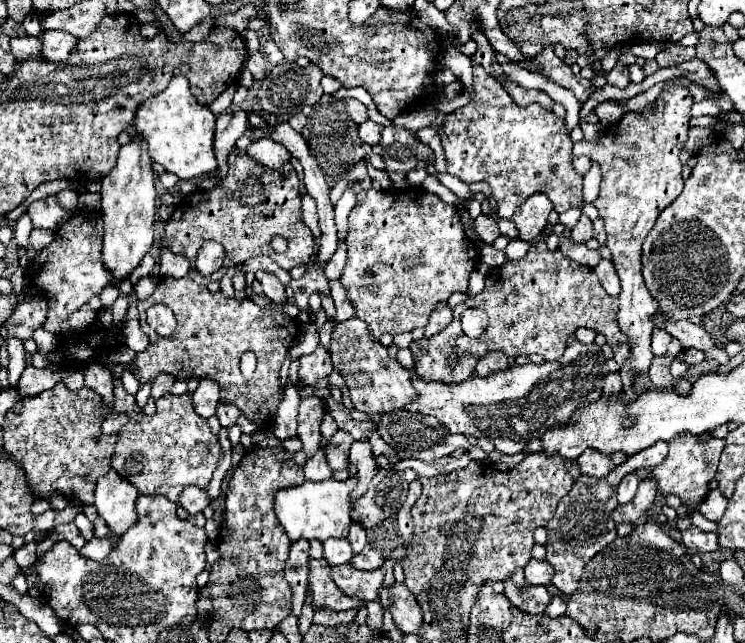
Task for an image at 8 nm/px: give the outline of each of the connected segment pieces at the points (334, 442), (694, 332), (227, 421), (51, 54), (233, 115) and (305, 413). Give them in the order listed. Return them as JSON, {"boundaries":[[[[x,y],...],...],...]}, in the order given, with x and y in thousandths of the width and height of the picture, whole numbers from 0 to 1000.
{"boundaries":[[[[452,670],[442,689],[439,689],[439,720],[444,729],[466,729],[468,723],[468,695],[471,695],[471,677]]],[[[909,499],[909,502],[901,502],[901,505],[893,505],[893,512],[914,530],[917,540],[933,540],[933,543],[941,543],[949,555],[957,555],[965,568],[973,568],[979,565],[979,552],[976,546],[968,540],[968,537],[960,537],[952,524],[952,518],[941,509],[941,505],[933,505],[928,499]]],[[[299,627],[299,636],[291,636],[289,649],[294,652],[294,658],[297,658],[299,664],[307,664],[307,661],[315,661],[315,658],[318,658],[321,636],[315,636],[315,630],[310,630],[310,627],[305,627],[305,630]]],[[[58,48],[55,89],[63,95],[87,95],[103,76],[103,58],[85,48]]],[[[302,173],[291,182],[291,201],[286,216],[286,232],[291,238],[291,272],[302,278],[305,244],[315,232],[315,219],[332,207],[332,179],[329,173]]],[[[415,617],[403,624],[400,636],[399,677],[407,689],[407,701],[412,714],[423,708],[428,698],[430,658],[436,644],[435,627],[431,619]]]]}

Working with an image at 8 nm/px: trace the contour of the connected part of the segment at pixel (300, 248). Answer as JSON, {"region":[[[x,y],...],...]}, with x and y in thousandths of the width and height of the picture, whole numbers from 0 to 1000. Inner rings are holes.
{"region":[[[313,266],[313,272],[305,275],[305,294],[297,285],[291,294],[278,297],[275,309],[256,316],[254,322],[240,322],[221,350],[227,387],[248,397],[259,409],[272,375],[286,372],[302,384],[302,415],[318,415],[345,397],[358,397],[380,415],[409,412],[420,390],[420,365],[404,341],[404,300],[391,300],[396,291],[385,288],[388,278],[396,275],[358,266],[356,278],[358,291],[366,288],[366,300],[348,300],[348,272],[340,272],[340,266],[334,266],[334,272],[329,266]],[[369,362],[385,372],[388,387],[383,393],[369,393],[361,384],[361,372]]]}

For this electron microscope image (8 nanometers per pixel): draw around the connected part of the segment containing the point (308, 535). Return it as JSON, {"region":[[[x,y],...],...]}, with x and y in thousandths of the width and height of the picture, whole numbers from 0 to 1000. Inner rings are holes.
{"region":[[[468,742],[463,748],[452,745],[436,745],[436,748],[409,748],[399,757],[385,757],[369,767],[369,801],[383,823],[385,835],[391,841],[401,838],[426,838],[436,841],[442,835],[466,835],[468,813],[471,813],[471,785],[468,770],[477,760],[479,748],[477,742]]]}

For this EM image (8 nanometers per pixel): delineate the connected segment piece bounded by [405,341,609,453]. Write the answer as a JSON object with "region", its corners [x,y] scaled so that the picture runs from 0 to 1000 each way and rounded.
{"region":[[[769,530],[748,561],[732,561],[729,568],[691,568],[654,586],[632,583],[608,599],[570,593],[552,574],[552,596],[560,608],[560,621],[546,627],[544,636],[587,649],[603,664],[603,673],[651,680],[659,689],[667,689],[667,695],[672,689],[675,705],[697,705],[713,683],[726,683],[740,661],[756,661],[780,627],[804,621],[809,589],[817,580],[812,565],[804,537]]]}

